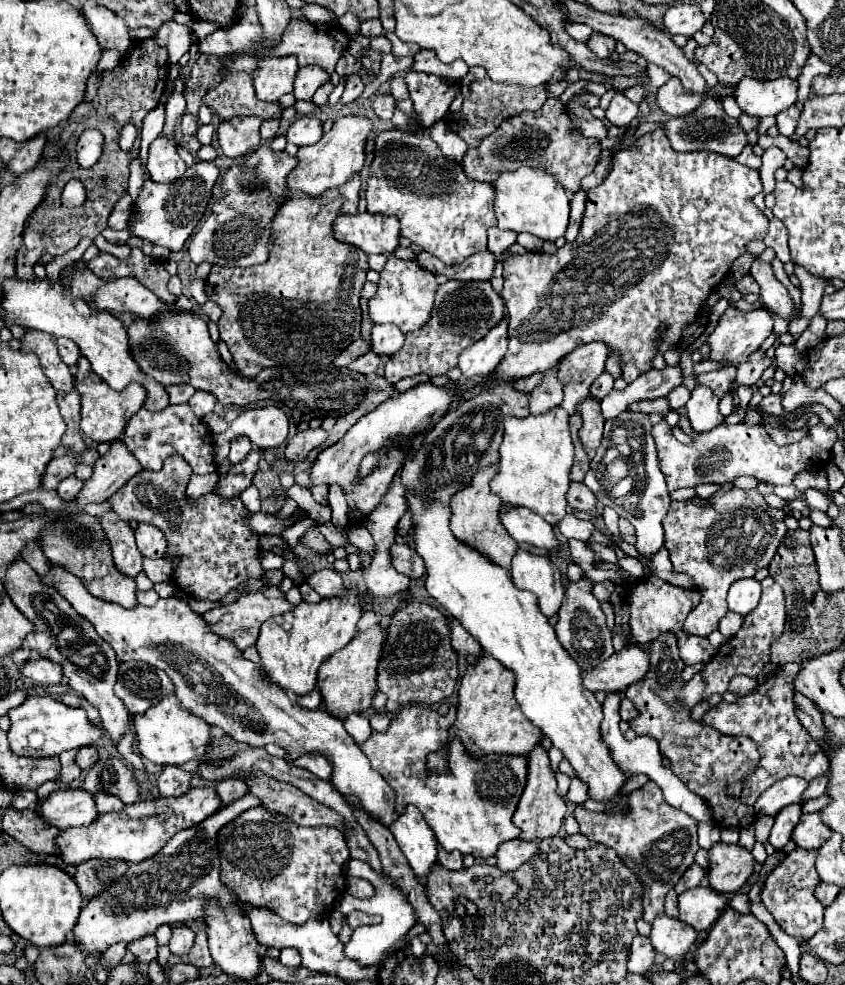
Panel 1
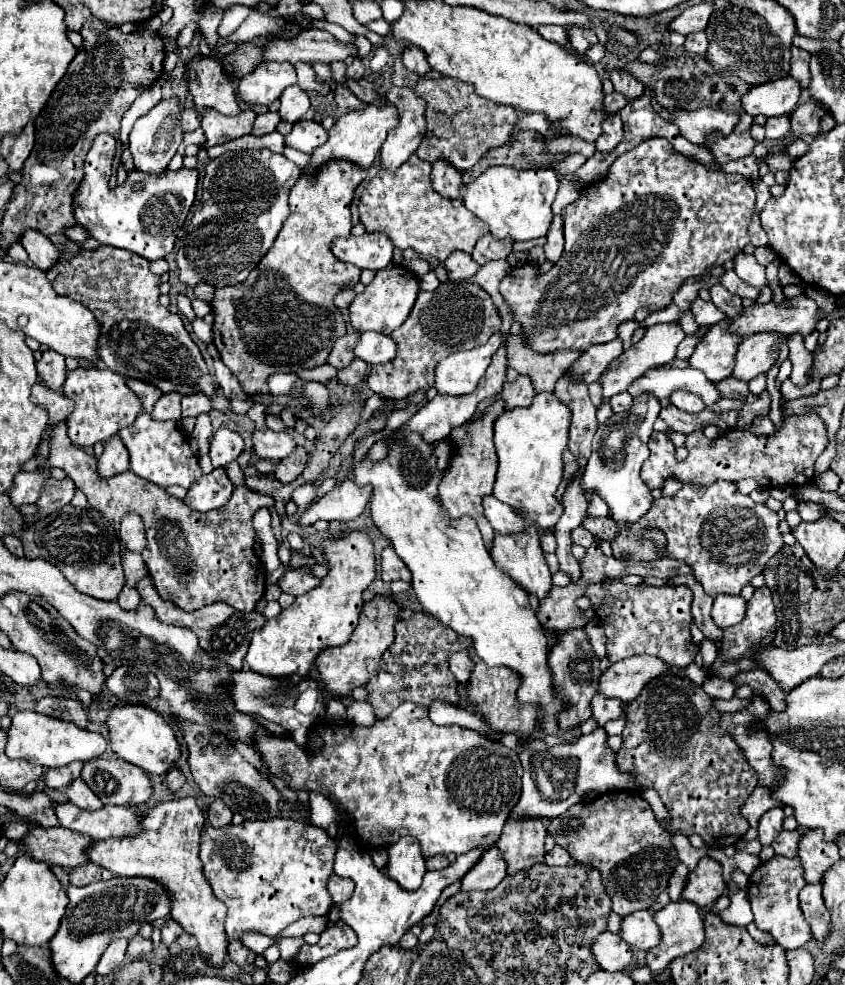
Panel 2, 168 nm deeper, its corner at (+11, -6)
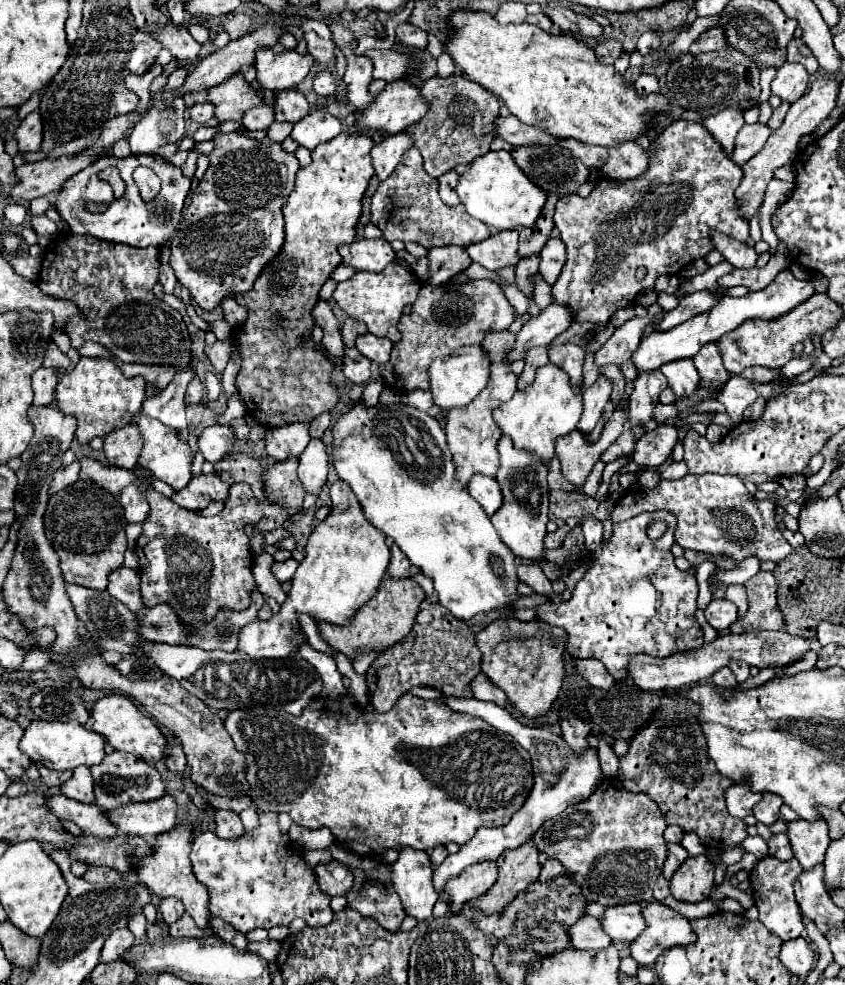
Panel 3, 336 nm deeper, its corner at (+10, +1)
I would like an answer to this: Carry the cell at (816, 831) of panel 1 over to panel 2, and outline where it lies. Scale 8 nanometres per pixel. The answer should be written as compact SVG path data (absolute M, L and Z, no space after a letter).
M783 830L771 844L771 848L775 850L775 854L787 856L787 858L795 858L799 854L799 830Z

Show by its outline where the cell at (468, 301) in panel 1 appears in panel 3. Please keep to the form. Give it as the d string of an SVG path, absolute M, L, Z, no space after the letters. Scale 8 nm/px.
M476 279L466 285L438 285L422 287L410 317L400 319L400 343L394 345L388 363L380 365L380 373L390 387L404 391L428 389L428 367L434 359L452 355L466 345L480 345L486 331L504 331L514 321L514 307L508 303L504 291L486 279Z

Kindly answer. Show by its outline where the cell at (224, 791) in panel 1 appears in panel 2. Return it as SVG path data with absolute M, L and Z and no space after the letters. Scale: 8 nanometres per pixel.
M217 798L211 802L207 812L207 820L211 826L227 826L231 824L231 816L233 816L233 810L223 800Z

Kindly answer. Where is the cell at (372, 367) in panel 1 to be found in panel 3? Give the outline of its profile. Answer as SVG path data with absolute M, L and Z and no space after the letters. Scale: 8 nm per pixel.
M344 347L344 357L342 357L342 373L348 381L352 383L368 383L370 381L370 365L368 359L364 355L360 355L360 351L356 351L354 347Z

